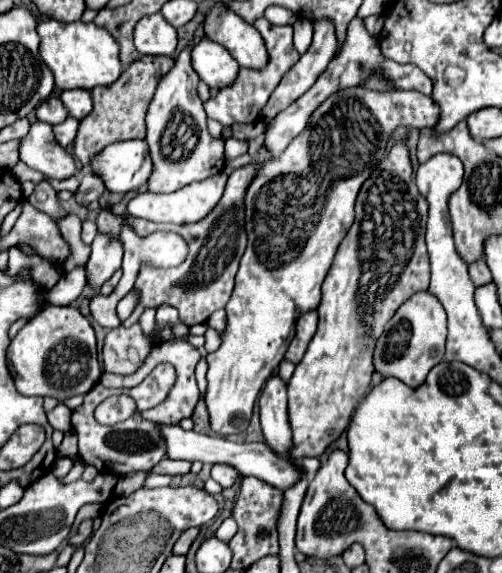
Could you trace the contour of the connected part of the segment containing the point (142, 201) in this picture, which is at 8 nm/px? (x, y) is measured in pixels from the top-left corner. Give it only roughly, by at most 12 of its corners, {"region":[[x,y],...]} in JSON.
{"region":[[221,172],[173,194],[145,192],[129,214],[151,222],[193,224],[221,200]]}

